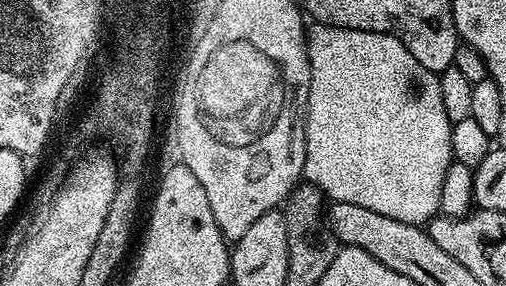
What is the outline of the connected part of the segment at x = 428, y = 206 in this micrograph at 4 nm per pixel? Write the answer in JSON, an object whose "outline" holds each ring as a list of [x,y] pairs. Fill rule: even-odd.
{"outline":[[[317,24],[307,32],[309,46],[309,65],[311,66],[311,86],[309,87],[309,104],[305,108],[305,170],[304,179],[314,184],[333,202],[351,202],[355,206],[367,206],[367,210],[375,210],[375,214],[387,214],[387,218],[395,218],[399,222],[428,225],[434,216],[440,213],[439,190],[443,190],[443,174],[447,174],[447,166],[453,163],[451,150],[451,115],[445,109],[445,96],[441,93],[438,73],[426,72],[418,64],[417,59],[399,42],[399,38],[388,36],[382,32],[367,30],[351,30],[350,28],[332,28],[329,24]],[[421,80],[421,92],[413,93],[413,83]]]}

